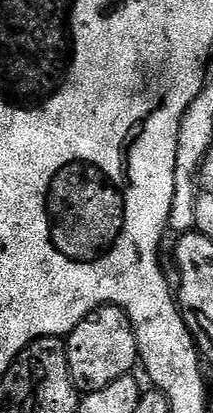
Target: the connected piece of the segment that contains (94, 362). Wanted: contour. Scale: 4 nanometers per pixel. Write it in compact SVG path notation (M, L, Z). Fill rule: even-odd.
M107 305L90 311L88 317L84 317L80 325L65 336L65 341L70 376L74 386L82 393L112 385L112 381L131 374L135 370L133 367L137 368L140 363L134 326L119 307Z

